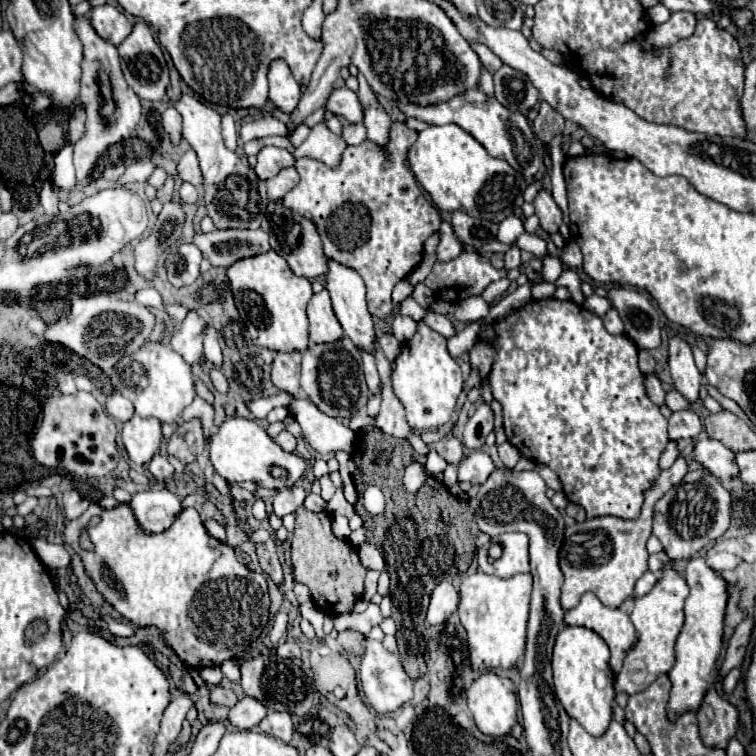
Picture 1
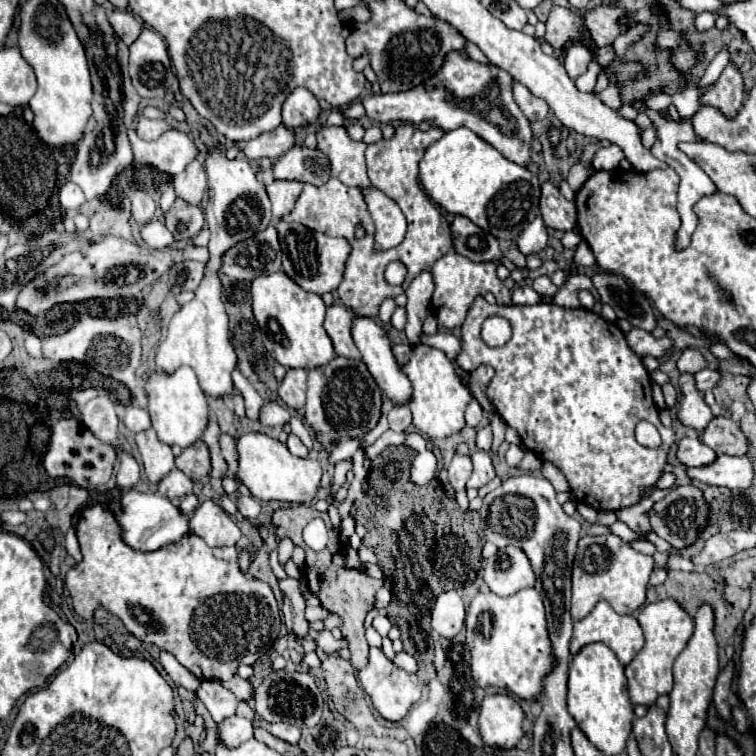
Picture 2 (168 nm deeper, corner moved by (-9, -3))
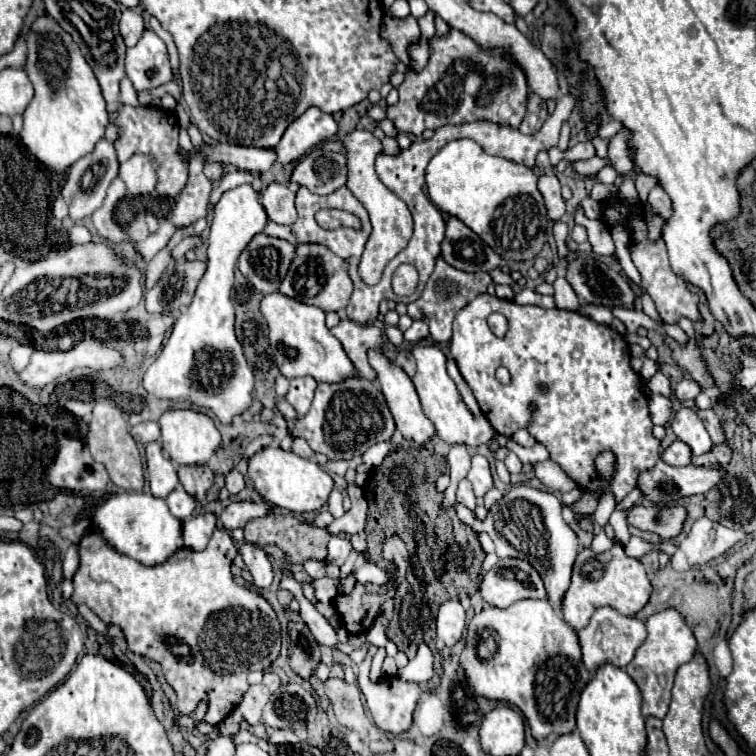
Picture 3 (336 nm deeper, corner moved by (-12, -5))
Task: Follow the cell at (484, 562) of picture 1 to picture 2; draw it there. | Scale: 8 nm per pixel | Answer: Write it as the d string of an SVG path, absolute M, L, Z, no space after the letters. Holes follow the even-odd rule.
M509 545L505 553L509 555L509 561L511 561L509 569L499 569L495 557L489 557L483 561L483 579L489 585L489 589L501 597L513 595L519 589L535 585L531 563L527 555L521 551L521 547Z

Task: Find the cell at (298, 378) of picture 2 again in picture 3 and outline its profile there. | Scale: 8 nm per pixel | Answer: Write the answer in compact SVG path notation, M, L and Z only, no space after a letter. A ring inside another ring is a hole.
M300 377L300 379L290 381L290 391L286 395L286 401L296 409L298 415L308 413L316 385L318 383L312 377Z

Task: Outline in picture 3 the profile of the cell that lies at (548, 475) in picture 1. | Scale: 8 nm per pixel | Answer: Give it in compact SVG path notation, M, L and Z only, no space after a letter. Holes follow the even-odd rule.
M550 459L538 463L534 467L534 473L548 489L554 489L554 491L560 491L560 493L566 493L566 491L576 487L576 483L562 471L562 467L558 463L550 461Z

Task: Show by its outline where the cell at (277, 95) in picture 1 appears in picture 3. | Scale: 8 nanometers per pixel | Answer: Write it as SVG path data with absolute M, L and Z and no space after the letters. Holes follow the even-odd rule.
M310 107L302 117L298 117L284 133L282 141L276 147L278 163L288 165L298 161L314 145L330 141L338 133L338 123L332 115L322 113L316 107Z

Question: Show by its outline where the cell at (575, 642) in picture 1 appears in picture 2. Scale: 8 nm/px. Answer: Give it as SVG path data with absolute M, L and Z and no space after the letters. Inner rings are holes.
M589 643L573 657L569 669L569 713L577 721L577 727L589 737L589 741L605 755L617 755L625 749L631 733L633 705L627 695L627 679L617 655L605 643Z

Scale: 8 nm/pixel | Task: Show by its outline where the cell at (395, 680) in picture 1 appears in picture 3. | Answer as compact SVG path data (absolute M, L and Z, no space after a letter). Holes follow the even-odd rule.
M370 651L366 655L366 659L362 661L362 665L358 667L358 685L360 685L360 691L364 693L366 697L366 705L374 717L374 723L386 731L386 733L394 733L394 735L400 735L404 731L410 729L412 725L412 713L414 713L414 707L420 699L420 687L416 683L408 683L408 681L402 681L398 677L384 677L380 679L378 683L370 683L368 679L368 671L370 671L372 663L372 655L374 651Z

